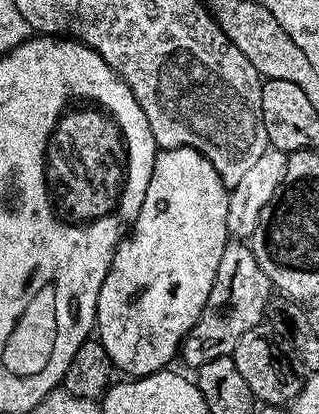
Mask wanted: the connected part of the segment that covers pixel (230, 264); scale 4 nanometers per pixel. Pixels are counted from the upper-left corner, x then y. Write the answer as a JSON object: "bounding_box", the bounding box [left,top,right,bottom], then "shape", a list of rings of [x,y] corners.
{"bounding_box":[181,243,272,371],"shape":[[[229,243],[221,255],[221,263],[217,263],[217,275],[209,290],[209,299],[205,299],[199,321],[183,338],[181,361],[183,357],[185,364],[192,365],[192,370],[198,371],[213,359],[232,356],[241,335],[264,324],[267,302],[272,297],[271,280],[261,271],[261,267],[257,267],[250,244]]]}

